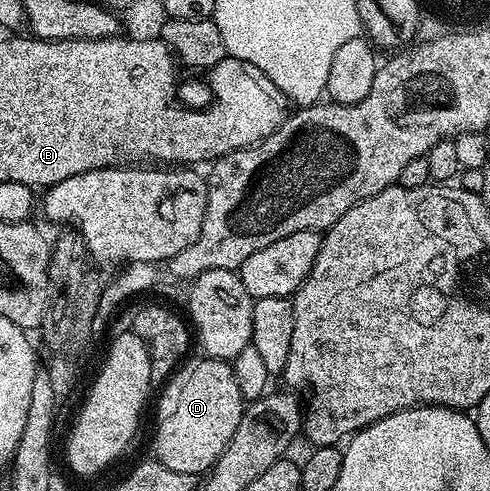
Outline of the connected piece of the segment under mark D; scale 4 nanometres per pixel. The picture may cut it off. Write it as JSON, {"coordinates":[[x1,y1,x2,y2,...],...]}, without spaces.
{"coordinates":[[206,355,191,360,184,360,162,386,153,457,169,467,169,471,203,475,215,464,221,451,229,447,229,439,233,439,233,431,241,423,245,402,226,360]]}

